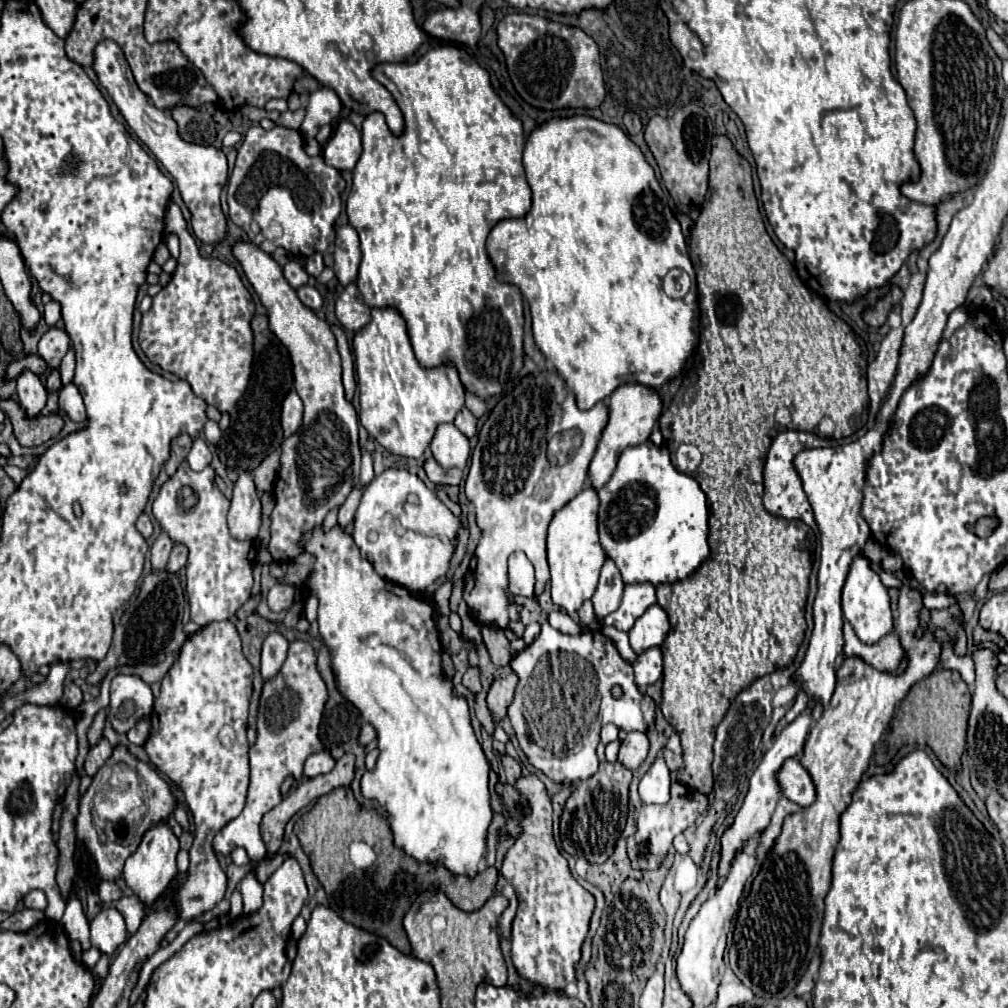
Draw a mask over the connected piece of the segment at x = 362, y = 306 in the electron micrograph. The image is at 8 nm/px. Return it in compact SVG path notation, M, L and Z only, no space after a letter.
M349 284L335 304L335 314L343 328L359 332L371 320L371 308L363 302L355 284Z

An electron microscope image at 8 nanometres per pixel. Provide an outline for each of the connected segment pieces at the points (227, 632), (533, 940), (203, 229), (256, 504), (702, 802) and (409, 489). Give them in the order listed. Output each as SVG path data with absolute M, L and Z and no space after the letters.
M223 620L223 622L211 622L207 624L201 632L193 634L187 638L187 642L183 644L181 648L181 654L177 658L177 662L171 666L171 670L167 672L167 676L163 678L161 682L161 694L159 698L155 700L155 708L153 708L153 714L151 714L151 734L149 734L149 740L145 742L145 752L149 756L149 760L155 764L157 770L165 772L181 790L183 790L183 796L187 800L187 806L195 818L195 840L193 840L193 846L189 850L191 854L191 866L185 874L177 874L175 880L185 880L183 886L179 888L177 892L177 902L179 902L179 916L183 920L195 920L199 916L203 916L205 912L209 912L217 902L221 902L221 898L225 896L225 886L227 886L227 876L225 872L221 870L217 858L215 858L215 850L213 850L213 838L215 834L233 818L237 818L241 814L241 808L245 806L245 796L247 796L247 786L249 786L249 758L247 758L247 752L249 752L249 744L247 744L247 716L249 716L249 696L253 694L253 668L251 664L247 662L247 658L243 656L241 652L241 640L239 640L239 634L235 630L235 626L229 622L229 620Z
M527 776L519 778L517 782L517 792L521 798L521 808L523 808L523 832L517 838L517 842L511 846L503 860L501 874L513 884L513 888L519 894L519 910L511 928L511 960L519 972L519 976L533 986L541 986L551 992L563 992L569 984L577 982L575 968L581 960L581 946L583 940L589 932L589 922L591 914L595 910L595 898L591 892L587 892L569 872L567 858L559 852L555 838L553 838L553 808L551 800L545 792L545 786L537 776Z
M103 40L93 50L93 70L97 74L99 84L109 92L113 102L117 104L119 112L123 114L129 128L139 136L139 140L155 154L155 158L165 166L165 170L173 176L181 198L185 200L189 212L191 212L191 226L193 234L209 244L219 242L225 236L225 216L221 212L219 196L223 186L227 184L227 158L221 150L213 146L197 146L181 140L177 134L175 120L161 108L155 108L149 96L145 96L129 68L129 62L125 60L125 54L121 46L113 40Z
M241 472L229 510L229 530L239 540L255 540L261 526L261 502L255 494L251 472Z
M675 782L671 786L671 800L663 806L643 806L639 810L639 818L637 818L637 832L633 836L627 838L627 856L631 860L631 868L633 870L657 870L661 866L661 862L665 860L673 838L677 834L681 834L685 828L689 828L691 824L695 824L695 820L707 810L709 802L705 794L699 794L695 790L689 790L687 786Z
M389 468L365 488L355 512L353 538L361 550L361 558L369 560L379 576L411 592L423 592L437 578L447 574L459 528L459 518L417 474Z

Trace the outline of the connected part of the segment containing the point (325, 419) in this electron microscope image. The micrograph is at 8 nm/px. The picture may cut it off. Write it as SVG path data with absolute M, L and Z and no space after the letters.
M243 240L233 242L231 252L243 266L247 280L267 308L271 332L291 354L295 390L305 404L301 428L281 446L281 470L273 488L275 508L271 514L269 552L273 560L291 562L303 552L299 538L313 526L321 524L331 508L341 506L359 480L361 454L357 440L357 412L343 392L341 358L329 324L313 314L311 308L301 304L297 292L283 278L283 270L271 254Z

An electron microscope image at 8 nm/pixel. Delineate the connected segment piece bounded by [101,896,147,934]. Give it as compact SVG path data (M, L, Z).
M137 896L121 898L121 900L117 900L117 902L107 902L107 904L101 902L101 910L105 910L105 908L117 908L117 910L123 914L123 918L125 918L125 922L127 922L129 934L133 934L133 932L139 928L141 920L143 920L143 916L145 916L145 912L147 912L147 908L141 906L141 902L139 902Z

